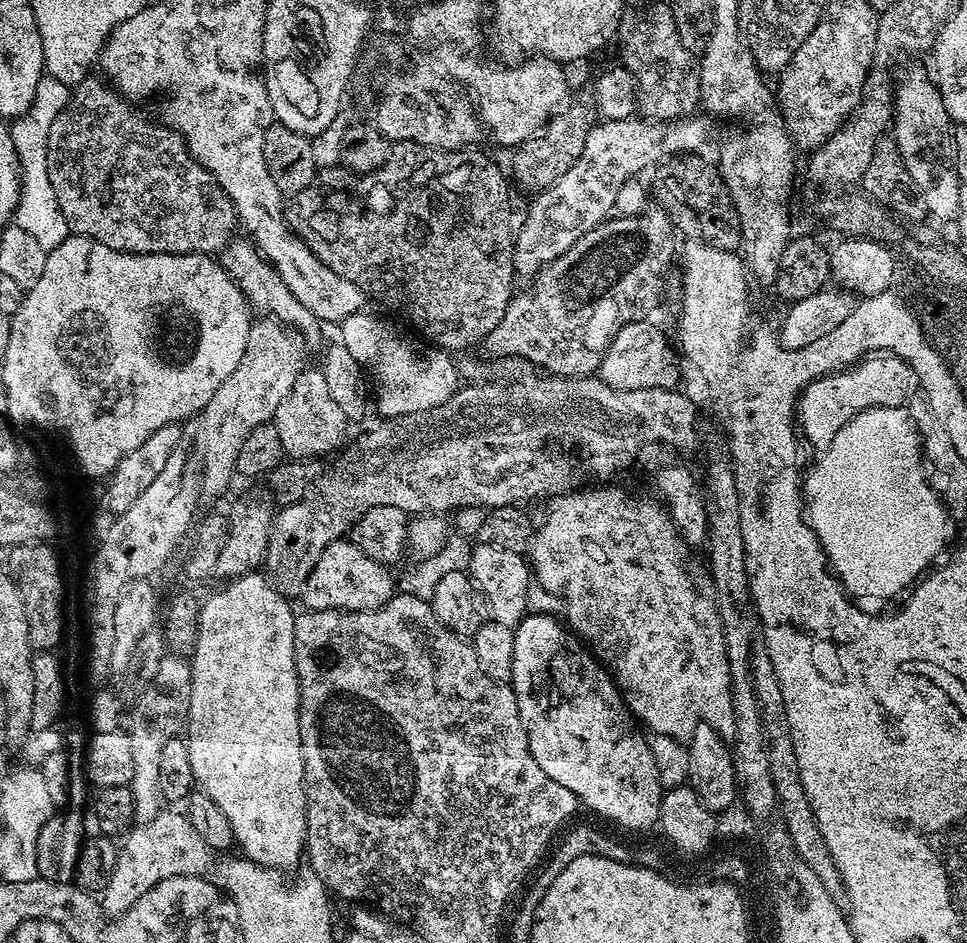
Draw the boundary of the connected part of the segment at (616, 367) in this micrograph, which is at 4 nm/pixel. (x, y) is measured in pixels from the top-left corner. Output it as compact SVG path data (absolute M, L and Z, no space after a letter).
M641 318L624 324L616 331L615 339L600 360L598 376L611 388L623 391L667 388L677 385L680 374L677 364L676 354L668 345L665 334L649 319Z

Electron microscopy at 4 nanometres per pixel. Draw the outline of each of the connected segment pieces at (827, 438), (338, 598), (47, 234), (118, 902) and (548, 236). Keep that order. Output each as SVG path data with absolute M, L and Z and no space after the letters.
M872 354L867 358L826 376L812 380L801 392L798 401L798 428L816 447L823 450L834 442L834 434L846 426L850 418L867 408L899 408L909 399L908 387L914 384L912 367L891 354Z
M351 539L335 540L326 550L312 571L312 579L306 582L302 593L303 607L309 612L374 612L384 607L394 595L394 578L385 565L370 558Z
M44 75L38 84L36 101L30 106L25 116L15 117L10 127L14 138L14 148L18 150L20 159L20 183L22 191L20 201L16 207L14 223L26 234L30 234L42 245L42 250L52 252L70 234L67 219L58 206L58 198L54 198L54 186L50 186L50 170L48 162L48 139L50 138L50 126L54 126L54 118L62 114L62 110L68 105L70 95L69 85L58 82L58 78Z
M161 810L153 820L146 820L137 823L135 826L137 828L125 838L124 844L122 840L119 845L120 853L118 854L118 862L114 862L114 875L110 877L110 882L106 882L104 891L99 897L104 915L109 918L126 914L126 910L130 910L130 906L134 906L134 902L138 902L138 898L142 898L142 894L146 894L146 890L158 886L158 882L175 876L204 876L207 873L207 868L209 867L209 871L214 864L212 848L206 846L206 842L202 842L198 830L194 830L194 826L190 826L188 817L183 811L168 812L168 810Z
M707 115L685 116L668 123L653 122L647 118L629 120L601 119L588 131L582 154L558 182L535 197L524 225L514 232L514 262L522 277L535 277L544 265L557 260L582 234L613 215L618 190L632 177L639 177L643 168L665 158L681 154L696 154L712 136L713 121Z

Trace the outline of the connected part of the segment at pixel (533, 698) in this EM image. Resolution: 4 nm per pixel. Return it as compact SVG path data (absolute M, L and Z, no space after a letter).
M529 614L514 629L513 672L510 683L518 698L518 710L522 714L522 726L526 726L526 734L530 742L530 754L534 758L534 762L538 762L538 766L542 766L542 770L546 770L546 774L550 774L550 778L554 778L554 782L558 782L558 786L566 786L566 790L570 790L570 794L574 794L577 801L583 807L585 804L590 811L597 812L598 815L605 816L606 819L613 820L614 823L621 824L624 828L648 828L651 824L655 825L660 818L662 789L658 778L658 766L654 766L654 754L650 754L650 746L645 733L641 731L632 713L628 711L627 704L620 696L620 689L617 688L615 680L608 675L608 669L561 621L560 624L552 616Z

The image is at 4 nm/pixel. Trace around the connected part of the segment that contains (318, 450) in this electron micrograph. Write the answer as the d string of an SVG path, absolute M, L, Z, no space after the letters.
M305 370L294 384L294 390L286 396L286 402L278 406L274 423L278 434L282 437L285 457L320 458L332 452L344 440L350 428L350 421L342 409L334 402L330 390L324 385L323 371Z

